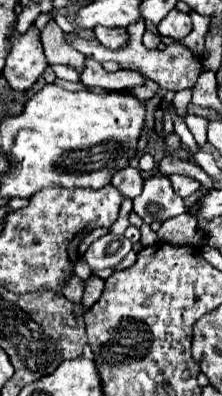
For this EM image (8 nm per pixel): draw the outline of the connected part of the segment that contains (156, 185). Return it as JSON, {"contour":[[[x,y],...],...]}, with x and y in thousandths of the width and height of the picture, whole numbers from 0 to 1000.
{"contour":[[[667,447],[649,457],[649,482],[604,503],[604,533],[685,568],[694,558],[748,558],[766,548],[838,538],[820,497],[775,477],[757,447]]]}

